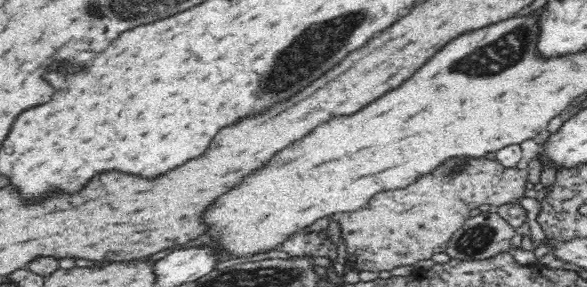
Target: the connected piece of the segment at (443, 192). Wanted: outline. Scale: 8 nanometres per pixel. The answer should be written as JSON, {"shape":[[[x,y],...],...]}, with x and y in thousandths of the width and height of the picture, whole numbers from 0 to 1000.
{"shape":[[[826,547],[772,551],[731,599],[731,613],[717,613],[707,641],[649,669],[612,732],[571,742],[560,767],[578,780],[593,916],[612,944],[666,944],[676,927],[734,902],[741,878],[760,878],[768,826],[801,756],[806,725],[833,711],[843,728],[855,711],[884,704],[894,686],[898,603],[898,585],[864,585]]]}

